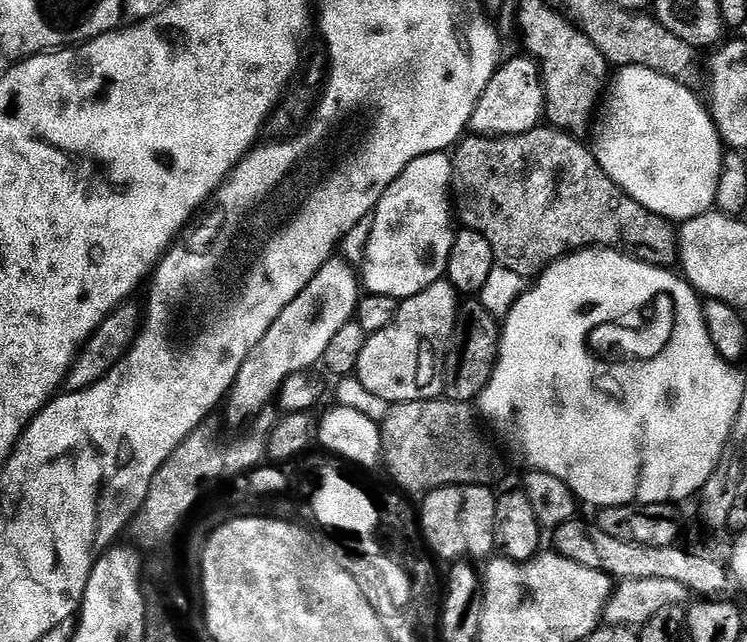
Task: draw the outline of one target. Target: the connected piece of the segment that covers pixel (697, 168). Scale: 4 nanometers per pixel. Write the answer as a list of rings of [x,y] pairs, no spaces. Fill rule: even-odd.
[[[632,64],[629,68],[620,68],[617,73],[610,84],[612,101],[603,105],[602,115],[595,121],[591,133],[590,147],[598,166],[602,166],[608,177],[627,196],[634,198],[634,202],[667,220],[683,222],[713,211],[726,152],[707,107],[702,100],[700,104],[699,98],[687,88],[687,83],[671,80],[649,68]]]

